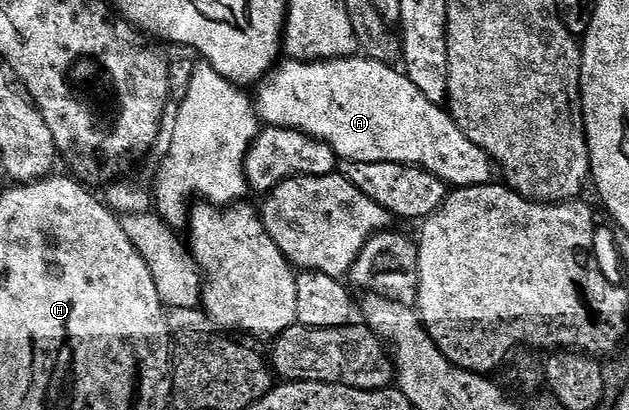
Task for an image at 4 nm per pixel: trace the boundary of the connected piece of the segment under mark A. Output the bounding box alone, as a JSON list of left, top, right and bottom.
[255,54,494,189]

